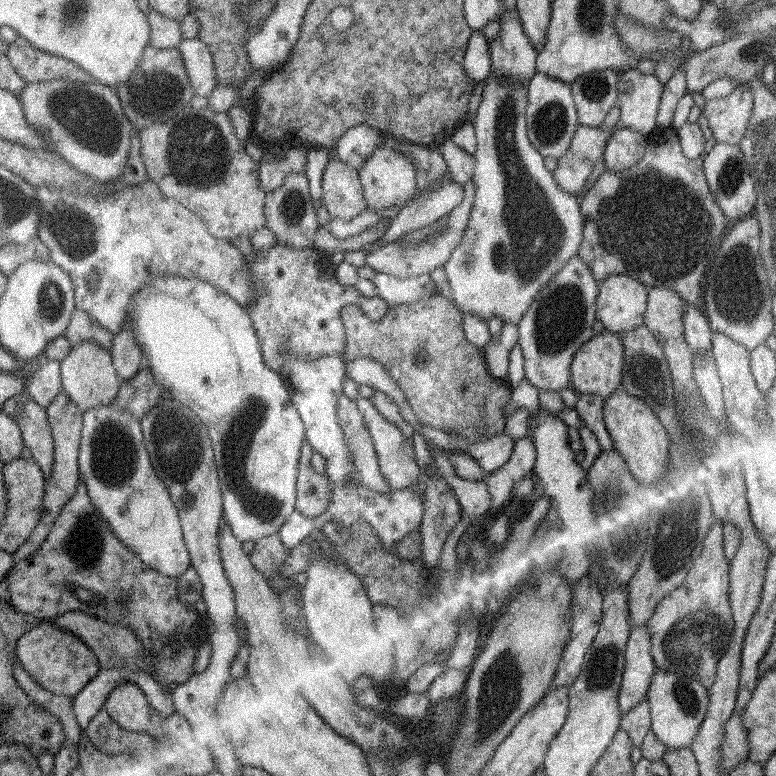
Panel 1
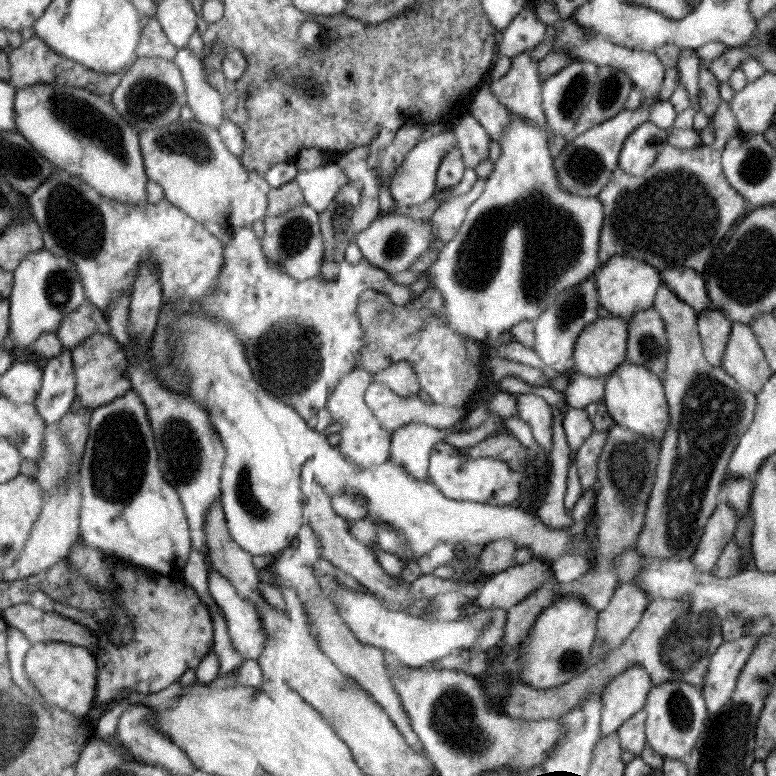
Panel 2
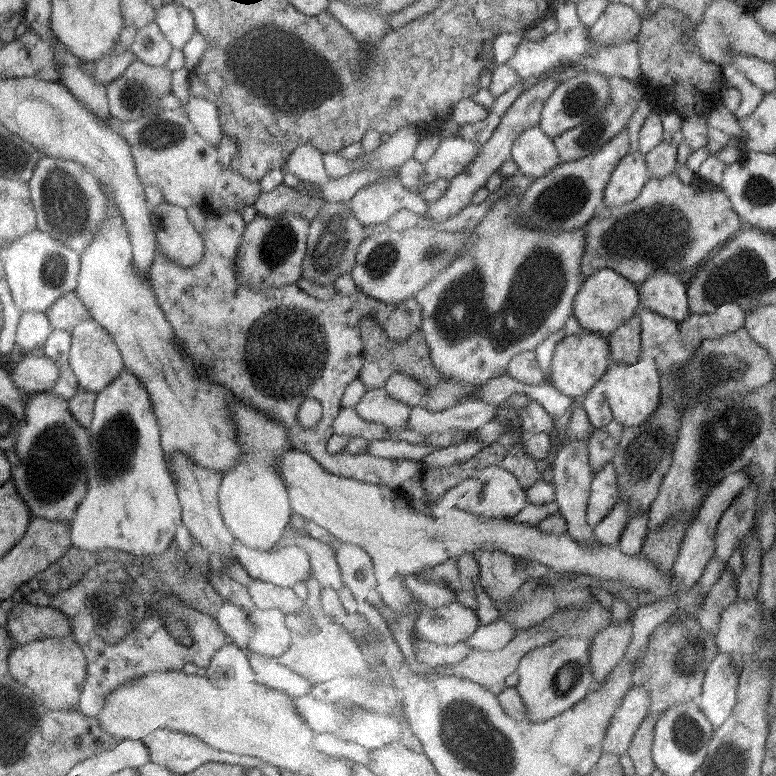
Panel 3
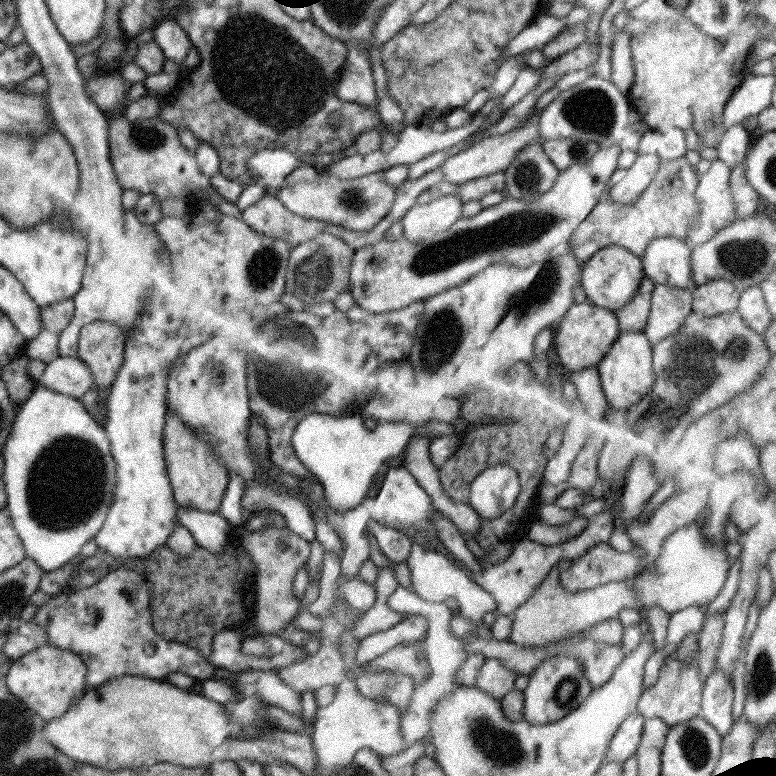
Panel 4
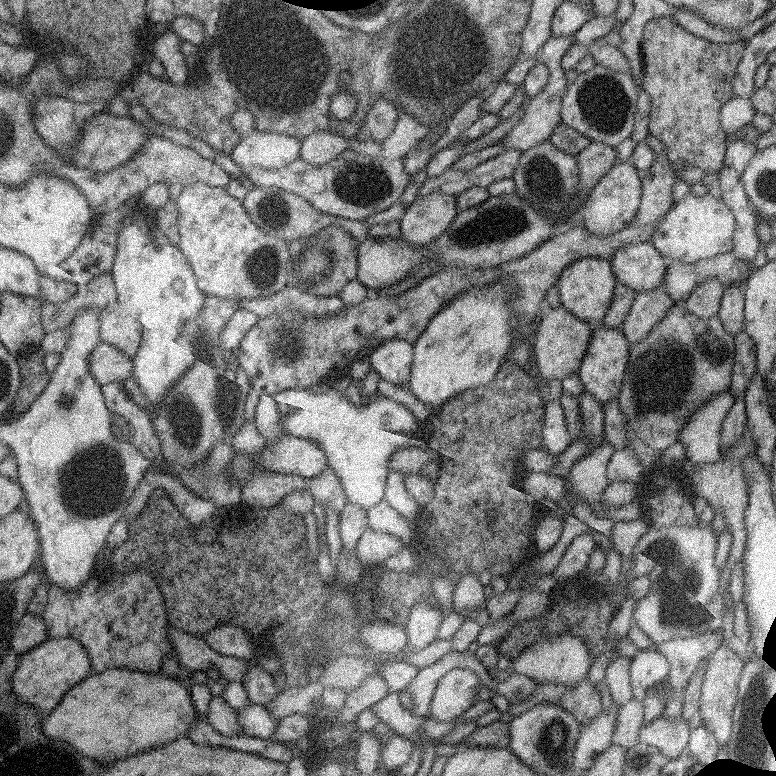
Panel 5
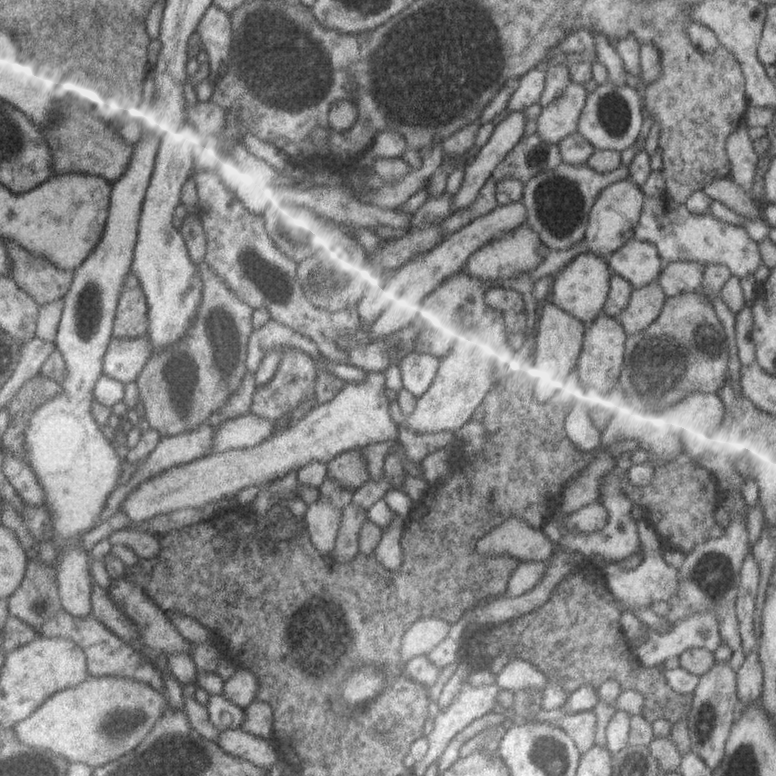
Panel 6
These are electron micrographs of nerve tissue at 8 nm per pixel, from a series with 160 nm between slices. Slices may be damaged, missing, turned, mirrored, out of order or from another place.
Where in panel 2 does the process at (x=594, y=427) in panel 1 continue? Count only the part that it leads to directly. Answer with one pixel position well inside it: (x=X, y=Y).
(x=581, y=390)

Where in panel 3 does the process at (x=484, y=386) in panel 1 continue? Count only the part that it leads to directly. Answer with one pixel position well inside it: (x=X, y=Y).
(x=384, y=360)

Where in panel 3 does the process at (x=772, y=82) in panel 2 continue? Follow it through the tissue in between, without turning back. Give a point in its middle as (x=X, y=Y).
(x=765, y=128)

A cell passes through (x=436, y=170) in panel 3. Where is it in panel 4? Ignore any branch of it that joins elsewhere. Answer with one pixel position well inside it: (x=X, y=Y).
(x=493, y=154)

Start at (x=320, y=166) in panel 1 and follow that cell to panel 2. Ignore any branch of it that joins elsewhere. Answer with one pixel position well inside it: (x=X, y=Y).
(x=394, y=242)

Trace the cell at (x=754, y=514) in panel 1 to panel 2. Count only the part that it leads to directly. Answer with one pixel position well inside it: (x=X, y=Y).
(x=772, y=531)

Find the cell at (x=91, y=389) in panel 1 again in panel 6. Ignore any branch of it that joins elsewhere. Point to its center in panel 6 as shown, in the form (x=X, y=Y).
(x=132, y=310)

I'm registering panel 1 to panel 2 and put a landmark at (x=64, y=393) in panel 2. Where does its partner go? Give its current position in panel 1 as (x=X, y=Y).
(x=60, y=384)

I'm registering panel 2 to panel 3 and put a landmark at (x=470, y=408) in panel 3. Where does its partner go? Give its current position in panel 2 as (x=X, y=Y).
(x=482, y=389)

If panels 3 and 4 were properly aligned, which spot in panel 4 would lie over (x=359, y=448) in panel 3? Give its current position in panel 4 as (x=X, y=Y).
(x=364, y=459)

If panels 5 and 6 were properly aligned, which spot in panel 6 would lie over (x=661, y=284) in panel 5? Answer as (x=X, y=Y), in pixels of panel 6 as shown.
(x=665, y=286)

